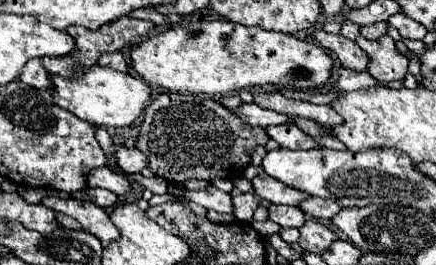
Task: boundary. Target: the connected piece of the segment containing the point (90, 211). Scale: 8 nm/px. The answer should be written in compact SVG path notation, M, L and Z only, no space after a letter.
M44 198L42 204L48 206L48 208L52 208L52 210L64 212L64 214L72 216L74 220L78 220L80 226L86 232L94 234L104 246L107 246L108 242L116 240L116 236L120 236L116 232L116 226L112 224L112 220L108 220L106 210L98 208L92 202L74 200L74 198L68 198L68 200L62 200L62 198Z

